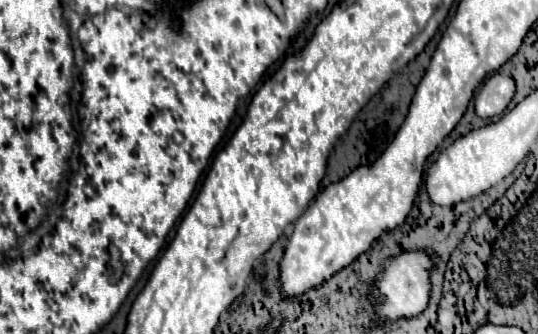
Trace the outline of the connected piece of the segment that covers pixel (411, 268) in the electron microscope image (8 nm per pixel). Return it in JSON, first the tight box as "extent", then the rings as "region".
{"extent":[377,252,433,318],"region":[[[403,252],[401,256],[393,258],[383,274],[377,278],[379,292],[385,296],[385,302],[381,306],[381,314],[387,318],[409,318],[417,316],[427,308],[429,298],[429,268],[433,264],[433,258],[429,252]]]}

